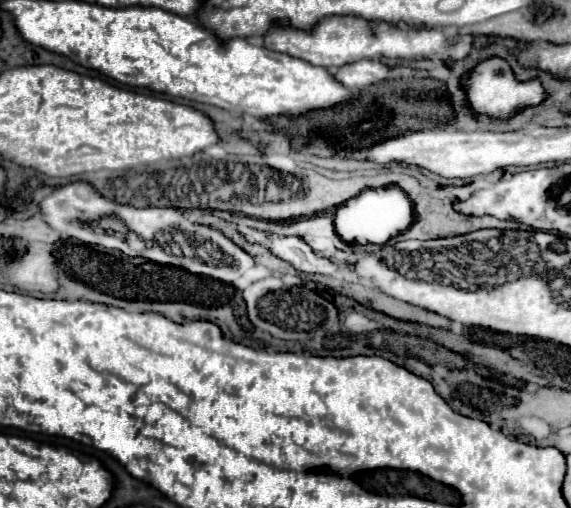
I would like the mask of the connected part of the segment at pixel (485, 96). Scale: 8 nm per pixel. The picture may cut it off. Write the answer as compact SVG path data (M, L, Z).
M490 56L478 62L474 68L464 72L460 76L460 88L466 94L466 102L474 114L482 114L490 120L508 120L510 116L532 108L540 106L550 98L550 92L546 86L540 82L540 78L530 78L530 80L518 80L514 76L514 70L506 58L500 56Z

